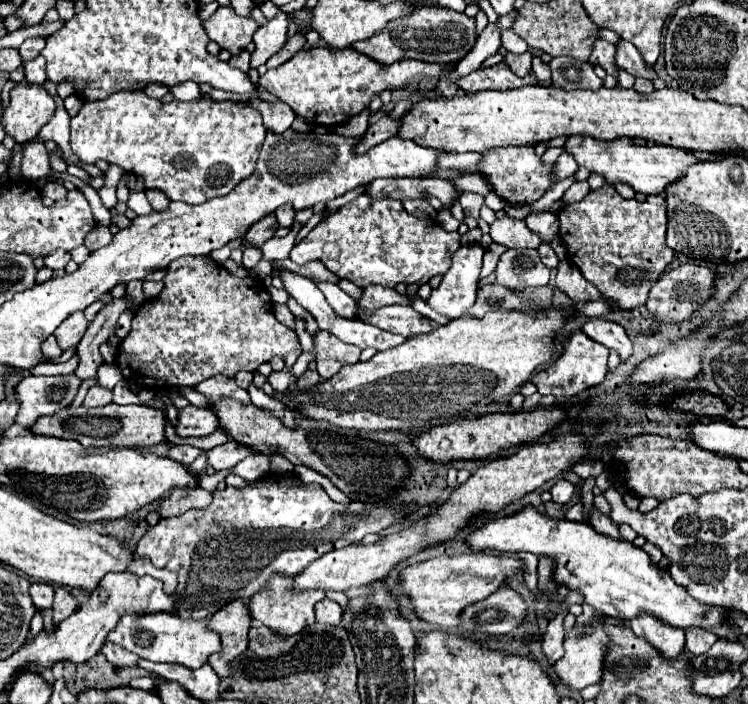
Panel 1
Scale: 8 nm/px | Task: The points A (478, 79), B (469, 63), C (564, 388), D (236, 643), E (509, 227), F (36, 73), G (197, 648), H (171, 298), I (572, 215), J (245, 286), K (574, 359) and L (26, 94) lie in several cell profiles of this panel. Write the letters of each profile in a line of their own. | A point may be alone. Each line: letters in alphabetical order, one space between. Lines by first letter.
A
B
C K
D
E
F
G
H J
I
L

